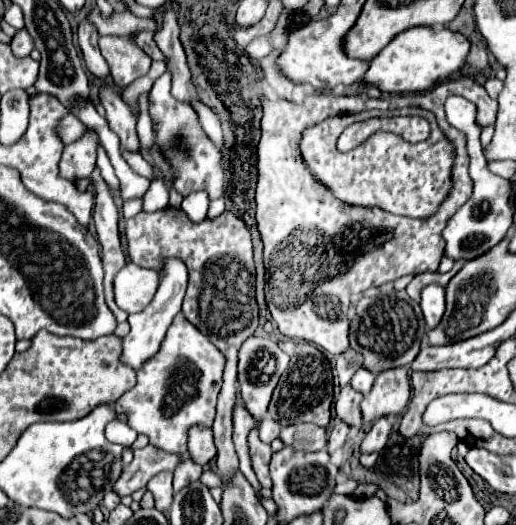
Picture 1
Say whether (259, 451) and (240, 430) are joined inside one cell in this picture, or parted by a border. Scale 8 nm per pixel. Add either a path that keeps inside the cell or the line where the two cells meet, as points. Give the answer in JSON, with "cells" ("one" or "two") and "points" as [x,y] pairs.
{"cells":"two","points":[[257,426],[250,429],[248,447],[253,472],[262,487]]}

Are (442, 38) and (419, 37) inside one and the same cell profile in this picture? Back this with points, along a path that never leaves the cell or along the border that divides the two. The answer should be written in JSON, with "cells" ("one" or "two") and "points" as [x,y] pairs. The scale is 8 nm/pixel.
{"cells":"one","points":[[430,41]]}

